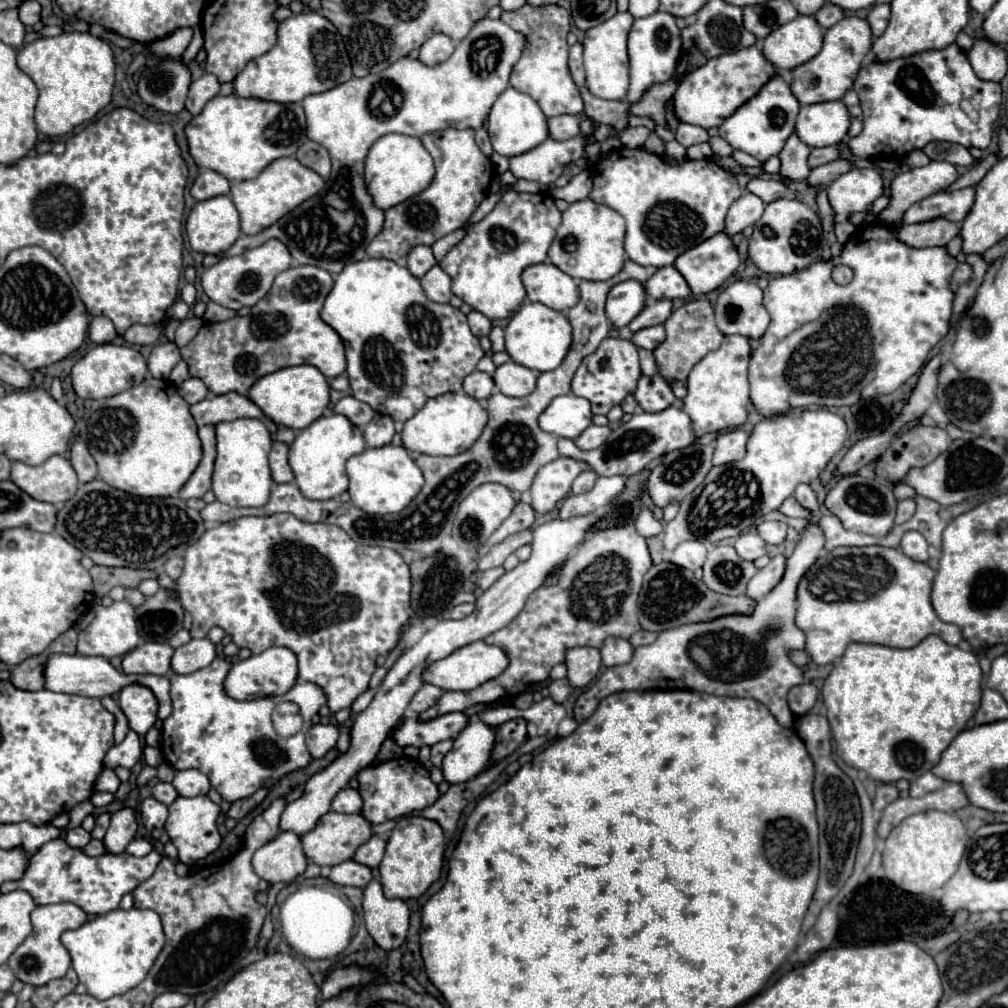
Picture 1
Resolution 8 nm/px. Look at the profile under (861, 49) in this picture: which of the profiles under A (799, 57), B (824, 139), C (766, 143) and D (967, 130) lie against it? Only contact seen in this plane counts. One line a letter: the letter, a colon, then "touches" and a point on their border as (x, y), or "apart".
A: touches (812, 57)
B: touches (820, 101)
C: touches (791, 89)
D: touches (856, 74)

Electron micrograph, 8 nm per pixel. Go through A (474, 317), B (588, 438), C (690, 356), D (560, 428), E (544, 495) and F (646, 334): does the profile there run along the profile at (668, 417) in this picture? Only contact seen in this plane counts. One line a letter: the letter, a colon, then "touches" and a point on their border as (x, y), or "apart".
A: apart
B: touches (593, 448)
C: apart
D: touches (566, 438)
E: touches (576, 459)
F: apart

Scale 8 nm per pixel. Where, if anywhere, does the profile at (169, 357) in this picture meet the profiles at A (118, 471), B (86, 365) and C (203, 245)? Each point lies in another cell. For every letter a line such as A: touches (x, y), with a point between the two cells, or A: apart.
A: touches (157, 378)
B: touches (146, 365)
C: apart

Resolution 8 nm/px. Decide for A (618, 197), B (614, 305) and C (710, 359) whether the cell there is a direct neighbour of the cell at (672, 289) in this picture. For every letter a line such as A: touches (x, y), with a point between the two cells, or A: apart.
A: touches (663, 266)
B: touches (644, 291)
C: apart

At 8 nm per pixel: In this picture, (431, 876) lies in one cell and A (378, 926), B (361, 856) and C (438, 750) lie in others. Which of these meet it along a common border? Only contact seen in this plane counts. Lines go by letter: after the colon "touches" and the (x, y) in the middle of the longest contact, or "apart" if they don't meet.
A: touches (383, 892)
B: touches (383, 855)
C: apart

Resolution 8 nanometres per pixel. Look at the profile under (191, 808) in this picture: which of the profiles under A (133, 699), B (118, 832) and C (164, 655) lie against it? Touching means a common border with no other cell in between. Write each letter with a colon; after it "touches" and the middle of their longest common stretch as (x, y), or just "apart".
A: apart
B: apart
C: apart

